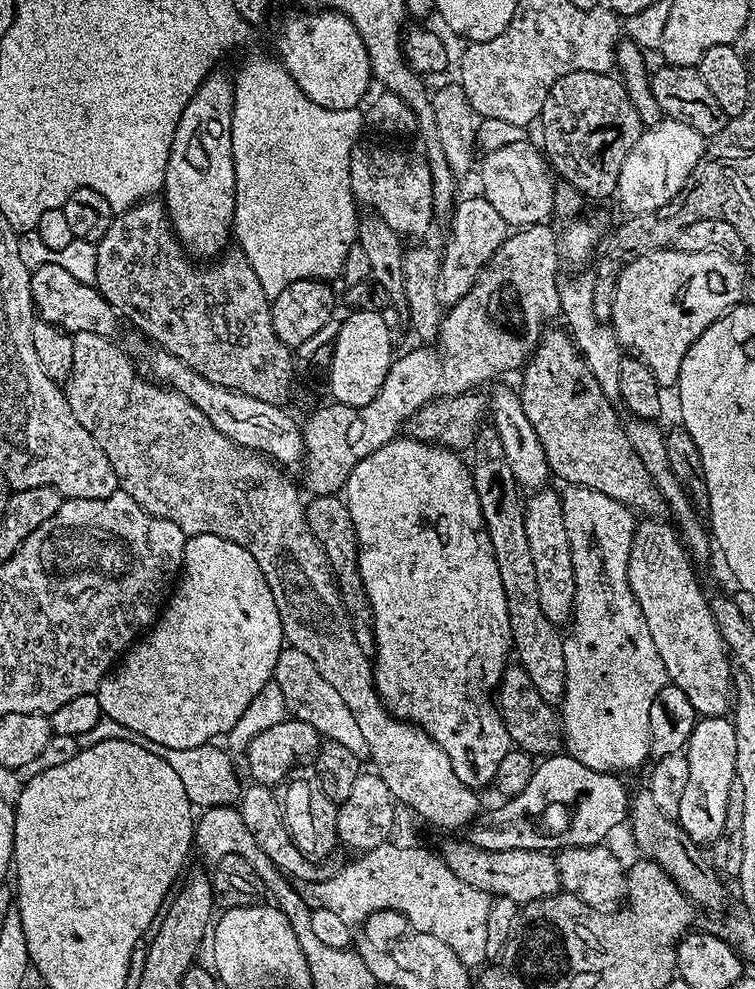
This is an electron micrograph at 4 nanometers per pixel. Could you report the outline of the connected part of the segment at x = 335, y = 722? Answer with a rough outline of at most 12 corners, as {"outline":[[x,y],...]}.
{"outline":[[281,648],[289,717],[369,755],[361,727],[306,654]]}

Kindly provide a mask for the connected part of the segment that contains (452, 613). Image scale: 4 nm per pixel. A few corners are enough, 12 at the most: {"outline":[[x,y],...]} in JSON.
{"outline":[[469,465],[354,466],[380,700],[473,790],[513,646]]}

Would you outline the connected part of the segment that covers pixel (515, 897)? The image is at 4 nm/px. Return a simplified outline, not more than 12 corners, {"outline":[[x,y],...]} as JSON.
{"outline":[[446,841],[462,882],[532,906],[561,891],[549,853]]}

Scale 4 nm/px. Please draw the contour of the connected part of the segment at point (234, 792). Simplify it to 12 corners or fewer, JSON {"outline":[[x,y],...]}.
{"outline":[[114,718],[76,736],[146,746],[173,767],[193,807],[234,806],[242,783],[231,755],[209,742],[190,750],[147,743]]}

